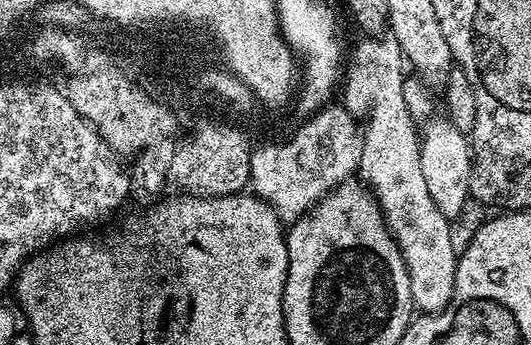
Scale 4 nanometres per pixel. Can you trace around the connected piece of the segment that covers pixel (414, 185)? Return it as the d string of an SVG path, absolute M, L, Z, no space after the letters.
M386 38L386 43L376 43L365 39L353 52L349 51L343 67L343 86L345 99L343 106L354 115L369 115L363 119L363 138L361 140L361 165L359 175L377 198L385 223L393 234L393 239L403 253L403 261L411 277L413 306L421 313L436 313L449 304L455 289L455 273L459 256L451 247L450 220L439 213L438 206L431 199L431 192L423 177L421 164L421 141L418 124L413 123L408 107L403 99L403 83L407 76L407 60L396 39Z

